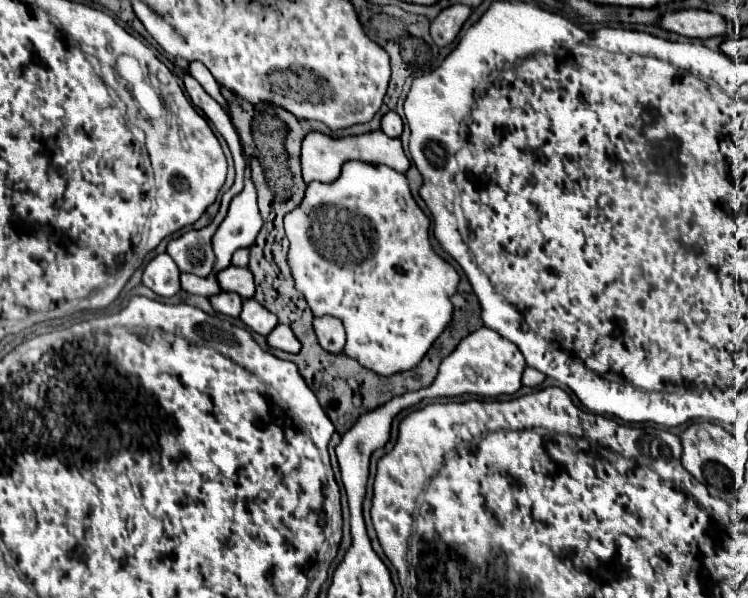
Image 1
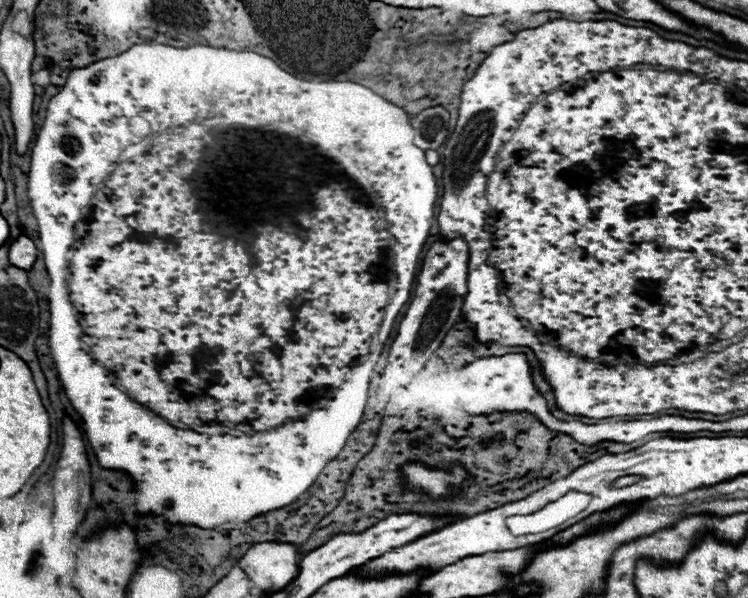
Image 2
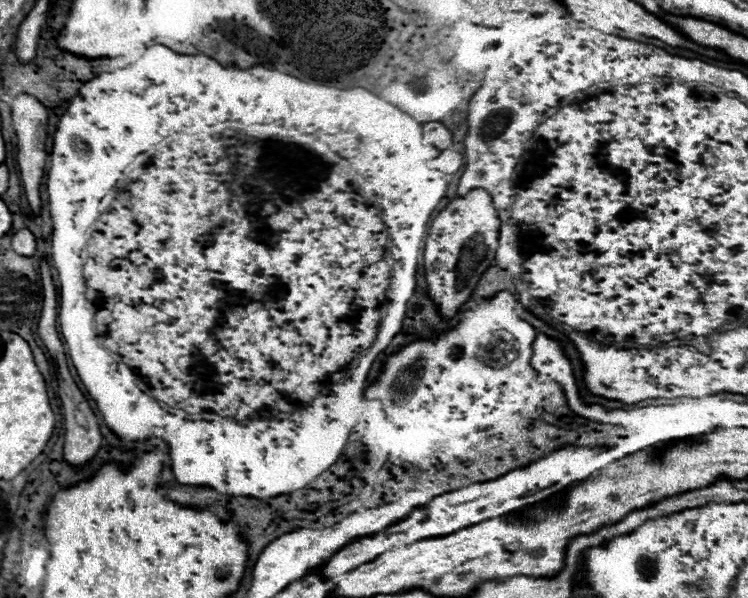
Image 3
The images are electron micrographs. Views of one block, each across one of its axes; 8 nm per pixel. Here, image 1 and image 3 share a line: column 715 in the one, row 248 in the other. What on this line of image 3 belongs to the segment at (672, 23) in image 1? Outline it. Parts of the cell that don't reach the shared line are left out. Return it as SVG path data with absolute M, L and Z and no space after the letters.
M18 230L14 236L12 236L12 248L20 254L20 256L26 256L26 258L32 258L36 254L36 238L30 230Z

